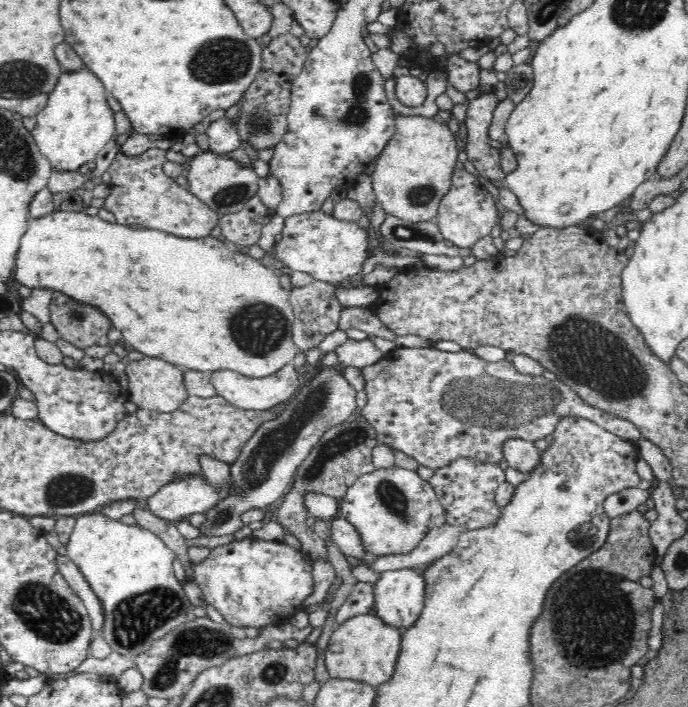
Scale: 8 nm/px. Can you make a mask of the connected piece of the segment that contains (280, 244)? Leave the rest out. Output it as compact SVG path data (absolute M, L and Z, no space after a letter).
M322 209L316 212L286 217L281 235L282 238L274 244L274 254L276 254L276 258L280 260L280 263L283 264L285 270L304 272L312 276L312 279L322 280L323 282L336 284L338 281L344 281L360 274L363 264L371 257L367 254L369 252L369 230L360 227L357 222L334 220Z

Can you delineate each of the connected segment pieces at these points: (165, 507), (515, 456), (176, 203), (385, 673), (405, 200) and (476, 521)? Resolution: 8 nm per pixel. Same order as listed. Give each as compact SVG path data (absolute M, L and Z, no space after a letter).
M196 475L163 484L147 497L146 508L150 514L166 523L178 524L192 514L205 514L222 495L210 488L201 475Z
M510 439L504 443L503 458L510 468L530 473L541 464L541 453L533 442Z
M164 149L146 150L142 155L132 156L130 159L118 154L111 160L110 167L107 169L111 174L111 181L108 184L104 208L114 214L116 222L133 228L160 230L186 239L208 236L212 228L218 226L220 215L187 192L175 182L175 179L170 179L163 173L162 165L166 160Z
M373 614L351 616L332 630L324 650L324 668L330 679L355 680L370 686L386 682L394 670L400 635L399 630L384 626Z
M395 116L395 130L374 162L374 172L370 175L375 202L380 208L406 222L432 221L440 199L447 193L450 175L456 162L460 160L459 143L448 125L436 118Z
M456 457L444 466L435 468L428 478L428 484L444 510L445 522L464 530L474 530L488 527L500 518L502 509L496 501L495 490L504 480L504 470L498 464Z

